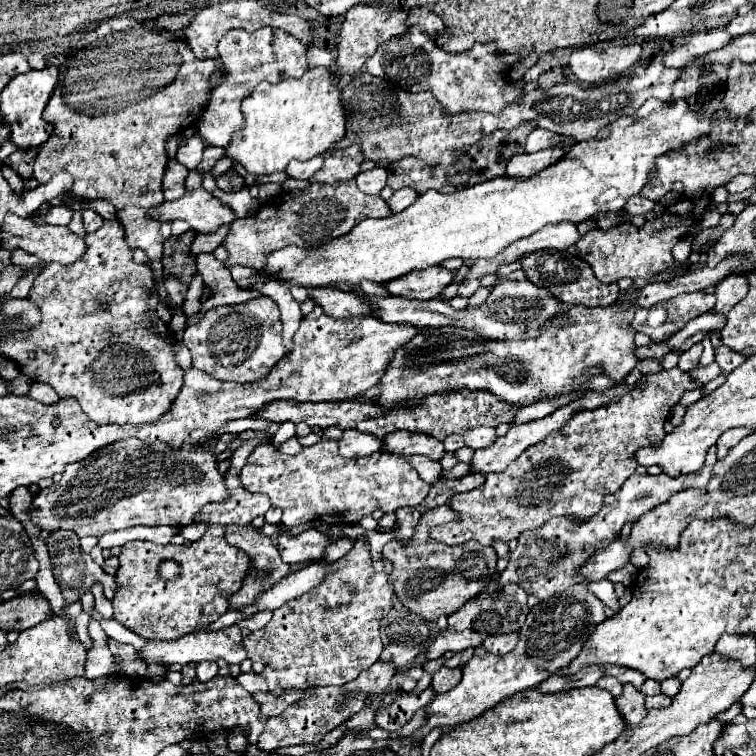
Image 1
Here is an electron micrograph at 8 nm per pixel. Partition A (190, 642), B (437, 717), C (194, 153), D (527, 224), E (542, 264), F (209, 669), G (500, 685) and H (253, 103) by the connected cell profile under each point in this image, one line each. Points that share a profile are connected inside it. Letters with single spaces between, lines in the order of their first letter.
A
B G
C
D
E
F
H

